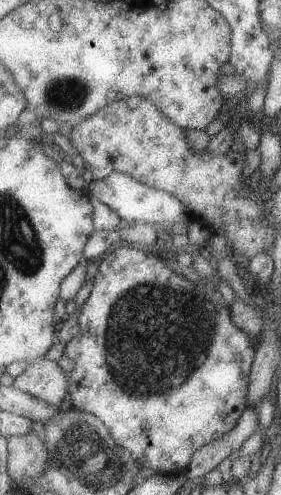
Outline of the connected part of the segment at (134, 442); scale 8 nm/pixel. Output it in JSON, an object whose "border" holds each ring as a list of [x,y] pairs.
{"border":[[[122,243],[103,256],[94,277],[94,286],[90,296],[83,302],[77,315],[78,324],[81,327],[80,334],[65,345],[66,356],[75,364],[74,370],[67,374],[72,409],[92,412],[96,418],[100,418],[108,426],[116,444],[128,450],[141,467],[150,467],[160,474],[185,473],[194,452],[230,432],[247,409],[248,380],[256,350],[254,350],[250,336],[232,322],[231,305],[224,300],[222,294],[215,288],[216,285],[216,281],[207,278],[201,278],[196,283],[186,279],[182,272],[171,270],[167,259],[157,255],[153,249],[138,249],[136,246]]]}

